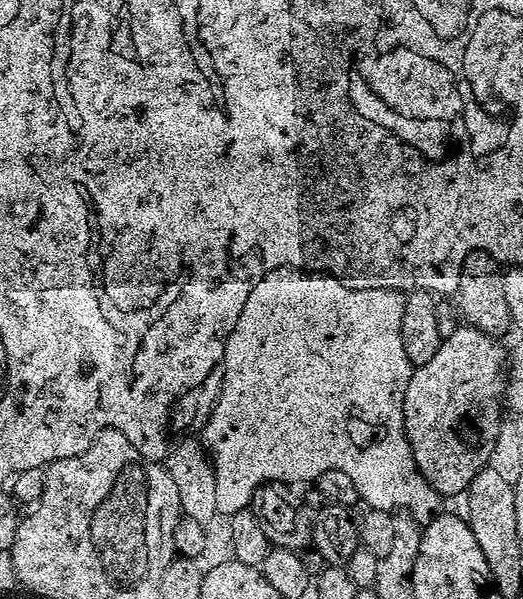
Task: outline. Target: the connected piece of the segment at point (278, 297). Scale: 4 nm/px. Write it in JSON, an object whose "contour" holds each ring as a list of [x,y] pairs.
{"contour":[[[275,269],[256,284],[254,291],[250,291],[250,299],[246,299],[246,307],[242,307],[242,315],[238,315],[238,323],[234,323],[234,331],[230,331],[228,336],[222,362],[224,377],[219,378],[220,394],[216,396],[216,403],[203,422],[202,440],[212,459],[217,482],[217,514],[231,515],[247,510],[257,489],[265,483],[312,483],[318,475],[322,475],[322,471],[343,471],[350,475],[354,487],[358,487],[360,501],[366,503],[368,509],[381,509],[387,513],[403,511],[417,523],[427,523],[441,512],[442,498],[418,471],[408,436],[404,434],[404,400],[414,368],[410,359],[406,359],[406,347],[402,347],[404,299],[405,294],[393,289],[352,289],[349,285],[343,285],[337,277],[329,277],[327,273],[309,273],[302,269]]]}

